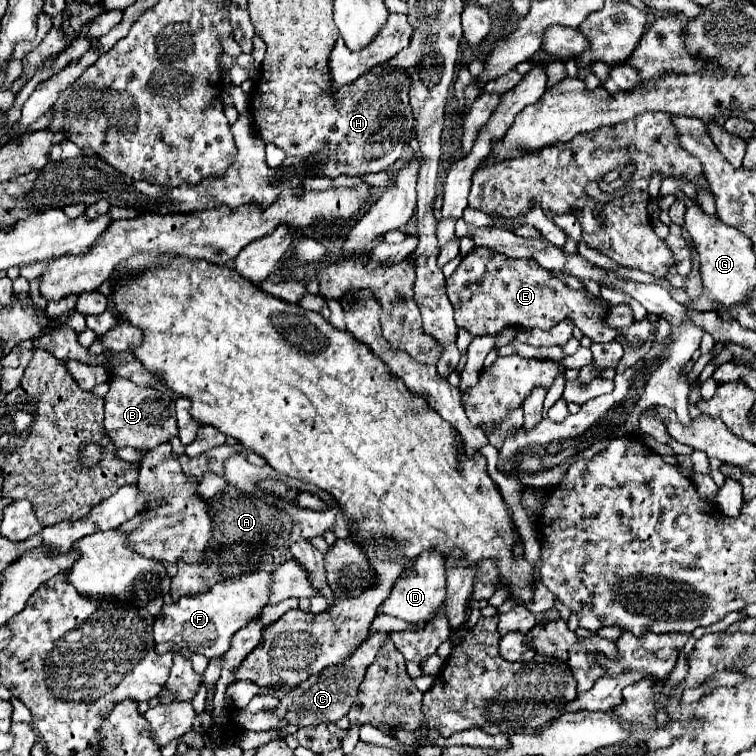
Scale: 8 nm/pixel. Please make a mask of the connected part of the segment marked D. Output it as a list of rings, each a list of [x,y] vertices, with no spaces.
[[[420,553],[418,561],[414,561],[414,569],[410,573],[406,573],[406,577],[394,585],[392,593],[382,603],[380,613],[400,617],[412,625],[428,623],[438,613],[438,609],[442,607],[444,597],[446,597],[444,557],[438,557],[438,553]]]

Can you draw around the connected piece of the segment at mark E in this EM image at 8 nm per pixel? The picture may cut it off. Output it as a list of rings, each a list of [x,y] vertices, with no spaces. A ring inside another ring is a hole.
[[[474,247],[458,265],[458,269],[446,279],[446,291],[448,299],[454,305],[456,313],[456,325],[470,331],[472,337],[480,335],[494,335],[502,331],[504,327],[538,327],[538,329],[552,329],[560,321],[568,319],[572,321],[586,337],[590,337],[594,343],[608,343],[620,335],[618,329],[606,327],[606,315],[608,311],[596,303],[594,295],[586,295],[582,289],[570,289],[564,279],[554,277],[552,271],[544,267],[536,267],[534,259],[510,259],[506,255],[500,255],[488,247]]]

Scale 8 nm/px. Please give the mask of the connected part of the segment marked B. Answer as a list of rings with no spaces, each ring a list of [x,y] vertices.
[[[112,377],[110,391],[106,393],[106,417],[104,427],[108,437],[114,441],[116,447],[134,447],[140,451],[150,451],[160,443],[166,443],[170,437],[178,435],[176,425],[176,411],[174,401],[176,393],[168,387],[162,389],[142,389],[140,385],[132,383],[130,379]]]

